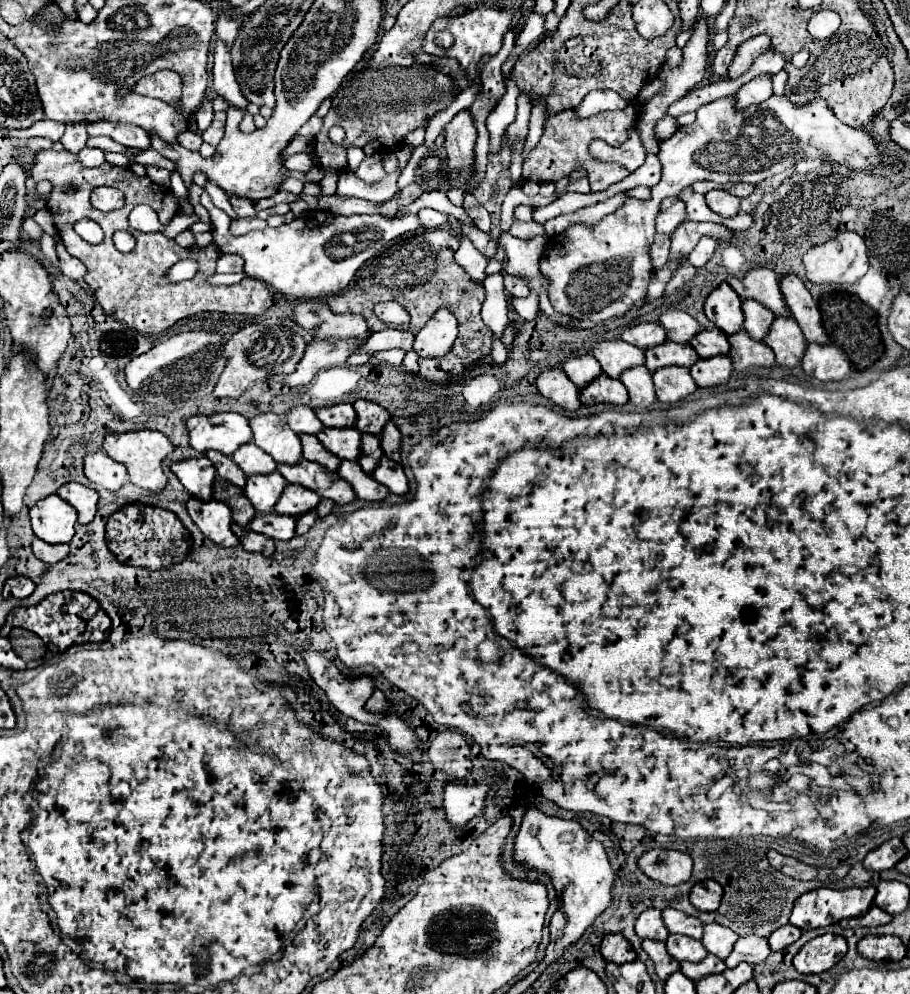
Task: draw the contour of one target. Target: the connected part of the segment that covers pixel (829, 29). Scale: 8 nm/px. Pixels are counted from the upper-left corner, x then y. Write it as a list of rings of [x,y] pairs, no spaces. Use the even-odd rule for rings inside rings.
[[[818,10],[814,12],[810,24],[808,24],[808,32],[814,38],[828,38],[832,36],[840,26],[840,16],[836,12],[828,12],[828,10]]]

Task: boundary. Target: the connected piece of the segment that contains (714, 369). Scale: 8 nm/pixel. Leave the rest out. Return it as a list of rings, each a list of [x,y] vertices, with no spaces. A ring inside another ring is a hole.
[[[714,356],[710,360],[698,360],[698,364],[690,368],[690,372],[700,388],[712,388],[728,384],[732,376],[732,362],[730,356]]]

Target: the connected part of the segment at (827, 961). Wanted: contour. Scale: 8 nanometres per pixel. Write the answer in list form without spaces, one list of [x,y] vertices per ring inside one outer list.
[[[824,934],[810,940],[796,956],[794,966],[802,974],[820,974],[838,964],[848,952],[846,940],[842,936]]]

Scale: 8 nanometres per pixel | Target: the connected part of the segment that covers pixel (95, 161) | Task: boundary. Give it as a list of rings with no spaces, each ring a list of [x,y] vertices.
[[[82,148],[80,152],[78,152],[78,158],[80,158],[80,162],[84,164],[84,166],[100,166],[100,164],[104,164],[106,160],[104,160],[104,152],[102,150],[98,150],[98,148]]]

